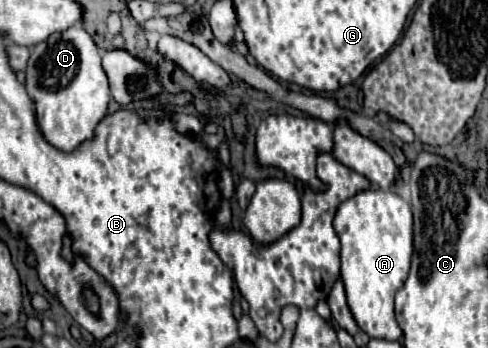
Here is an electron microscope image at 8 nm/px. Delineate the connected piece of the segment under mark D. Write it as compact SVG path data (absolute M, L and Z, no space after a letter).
M82 25L70 27L62 35L52 35L46 43L32 47L26 69L26 89L36 103L38 123L46 141L60 151L74 151L84 141L94 139L96 127L108 115L110 87L102 67L100 51Z

